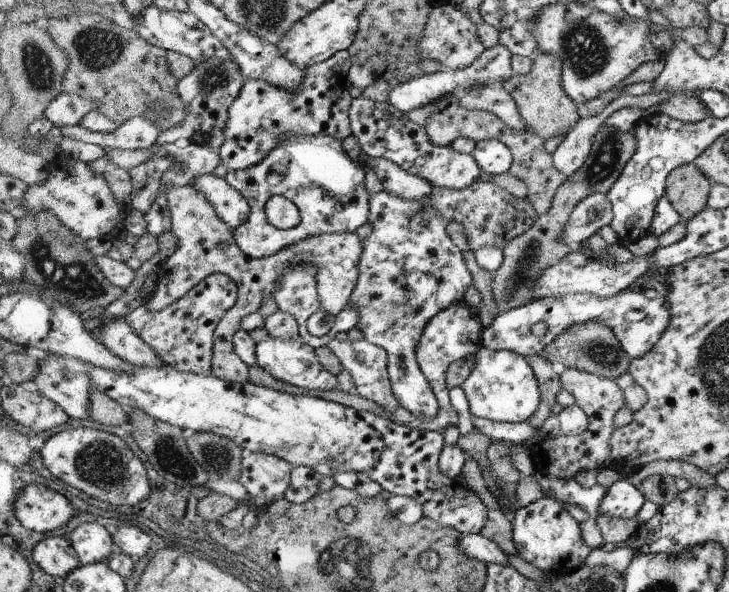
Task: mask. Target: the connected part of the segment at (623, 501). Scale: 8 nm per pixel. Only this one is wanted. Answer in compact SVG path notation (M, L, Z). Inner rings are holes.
M619 479L609 486L606 497L602 500L599 515L632 519L645 505L645 496L625 479Z

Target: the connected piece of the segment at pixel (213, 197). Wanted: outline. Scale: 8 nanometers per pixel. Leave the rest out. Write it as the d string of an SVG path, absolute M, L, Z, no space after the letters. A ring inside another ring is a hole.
M208 174L194 179L193 184L207 194L228 227L247 222L247 201L224 178Z

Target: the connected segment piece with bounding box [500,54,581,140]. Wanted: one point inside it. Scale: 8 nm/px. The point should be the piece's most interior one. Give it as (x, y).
(546, 109)

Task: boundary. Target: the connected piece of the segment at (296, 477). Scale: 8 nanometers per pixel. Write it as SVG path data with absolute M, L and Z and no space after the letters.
M305 466L292 467L292 478L284 498L294 504L308 502L310 498L320 494L318 484L322 478L321 474L318 474L312 468L306 468Z

